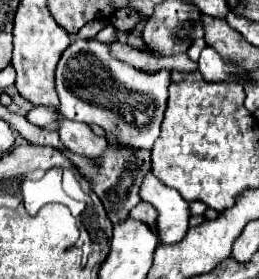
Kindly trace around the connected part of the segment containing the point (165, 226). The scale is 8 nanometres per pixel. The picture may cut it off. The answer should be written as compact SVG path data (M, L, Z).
M147 174L141 186L141 200L157 208L157 236L161 244L175 244L185 238L189 230L189 202L179 198L177 190L163 186L153 174Z

